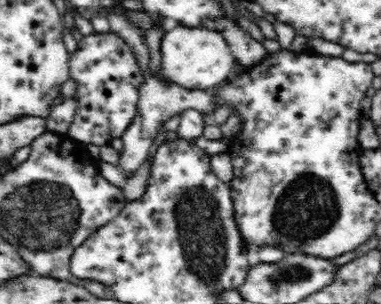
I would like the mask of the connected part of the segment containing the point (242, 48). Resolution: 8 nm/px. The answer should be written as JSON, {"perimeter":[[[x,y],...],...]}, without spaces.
{"perimeter":[[[228,16],[226,19],[214,19],[211,26],[222,32],[226,42],[229,43],[234,59],[243,68],[262,61],[269,53],[262,42],[252,39],[244,27],[240,27]]]}

